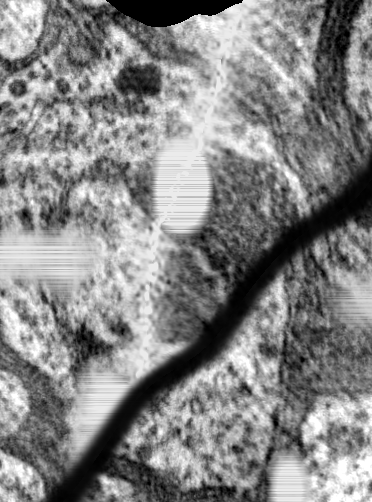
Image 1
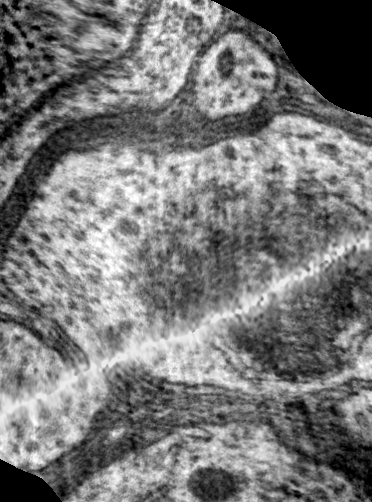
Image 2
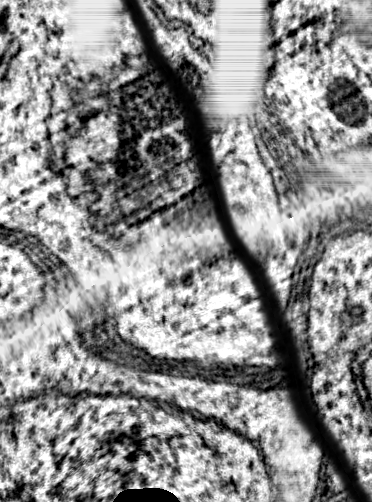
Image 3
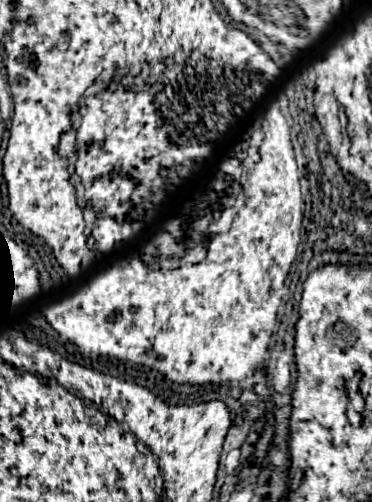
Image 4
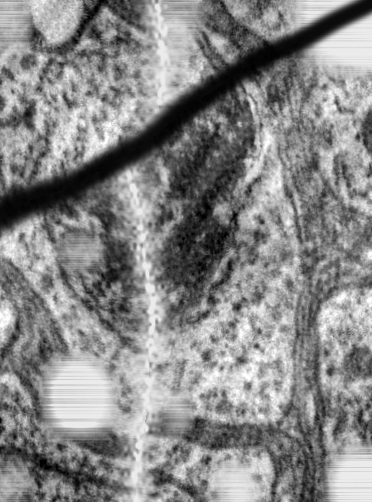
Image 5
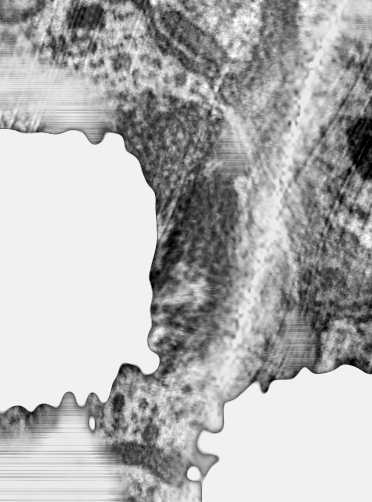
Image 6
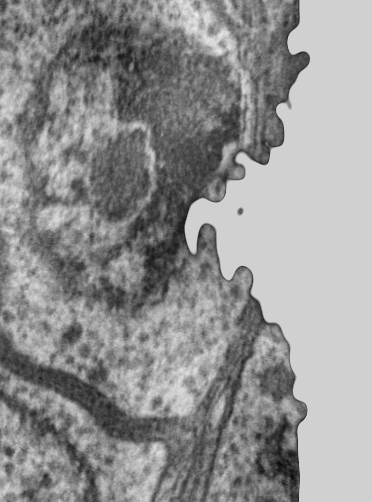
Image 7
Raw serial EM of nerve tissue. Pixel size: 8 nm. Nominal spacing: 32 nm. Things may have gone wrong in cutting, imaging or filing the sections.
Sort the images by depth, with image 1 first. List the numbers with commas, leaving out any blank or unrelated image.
1, 6, 7, 4, 5, 3, 2

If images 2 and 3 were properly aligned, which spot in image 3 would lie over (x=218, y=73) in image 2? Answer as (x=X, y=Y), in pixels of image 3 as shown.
(x=2, y=291)

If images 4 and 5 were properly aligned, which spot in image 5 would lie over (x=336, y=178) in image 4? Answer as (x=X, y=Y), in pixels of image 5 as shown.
(x=339, y=217)

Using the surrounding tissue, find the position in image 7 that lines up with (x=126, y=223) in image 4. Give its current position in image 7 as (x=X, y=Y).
(x=75, y=207)

